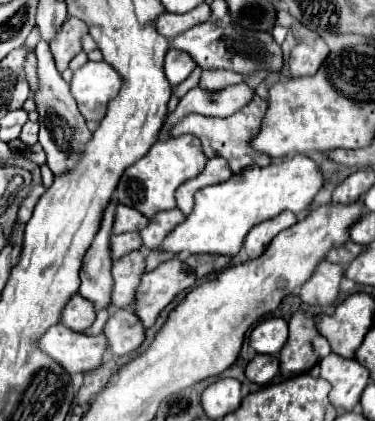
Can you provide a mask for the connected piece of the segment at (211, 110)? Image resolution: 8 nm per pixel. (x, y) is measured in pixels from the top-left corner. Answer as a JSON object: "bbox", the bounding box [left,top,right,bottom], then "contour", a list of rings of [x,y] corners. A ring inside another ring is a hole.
{"bbox":[159,83,255,141],"contour":[[[245,83],[221,89],[221,91],[203,91],[199,87],[193,87],[177,105],[177,109],[165,119],[165,127],[161,127],[159,131],[159,141],[161,139],[169,139],[167,135],[167,127],[171,127],[171,123],[177,123],[179,119],[183,119],[183,115],[189,113],[199,113],[199,115],[213,115],[213,117],[229,117],[235,111],[239,111],[241,107],[245,107],[251,97],[255,95],[255,91],[247,91]]]}

